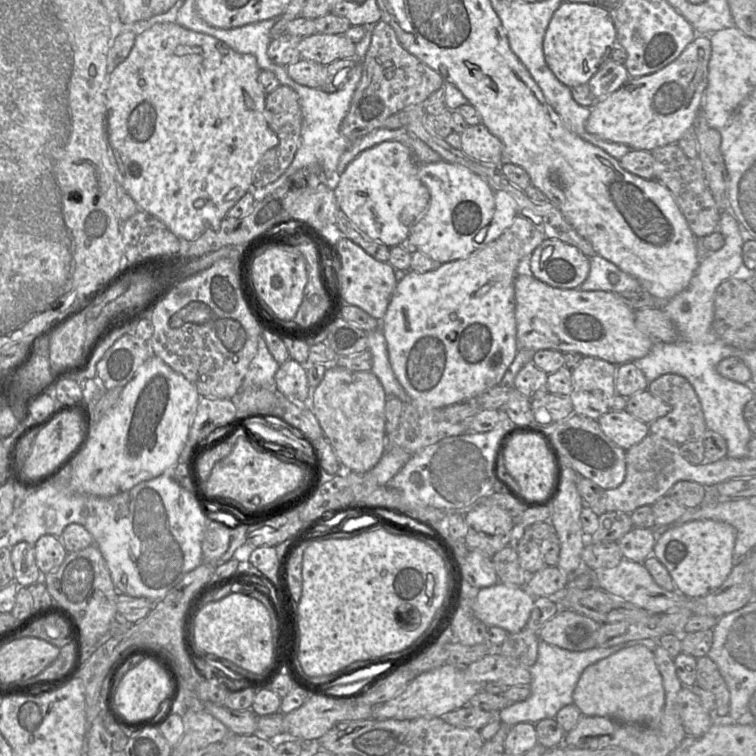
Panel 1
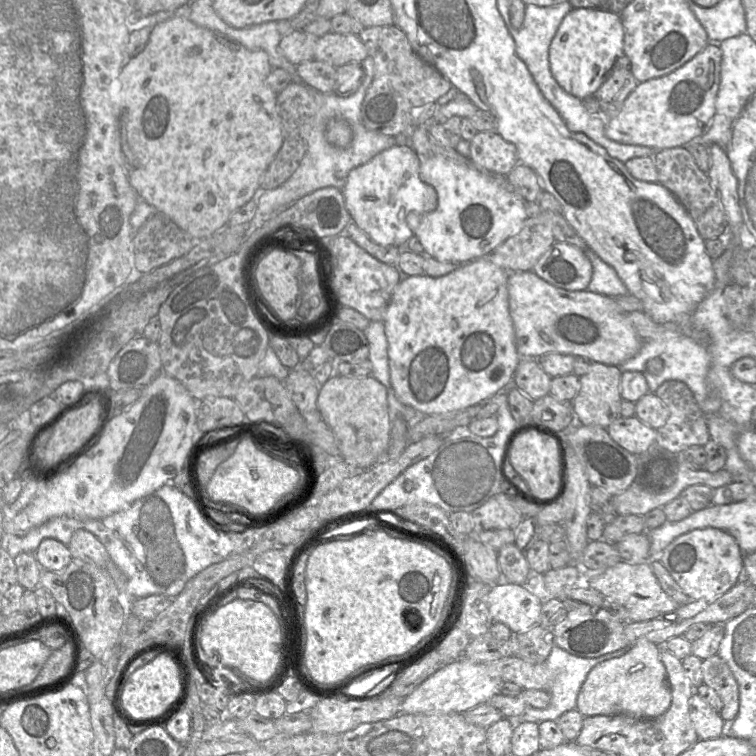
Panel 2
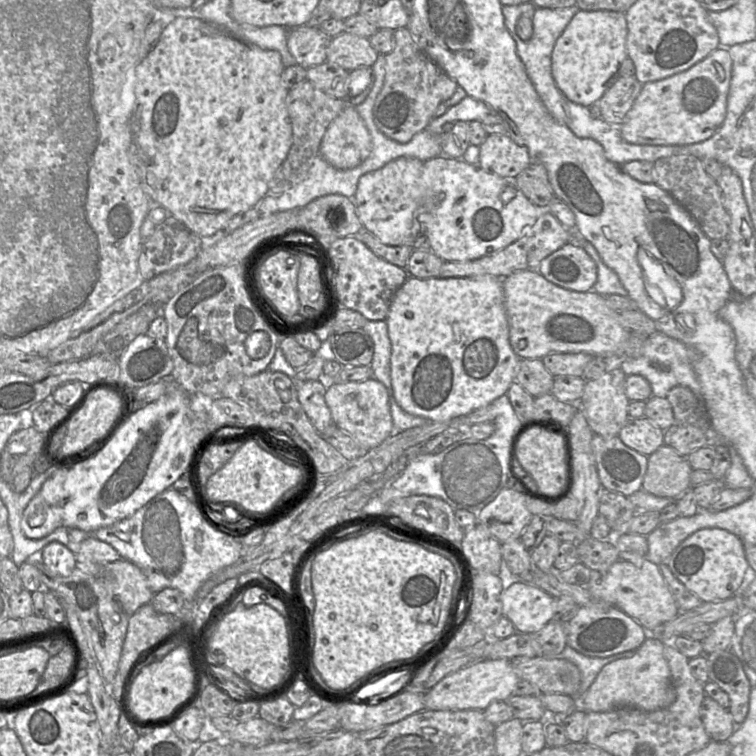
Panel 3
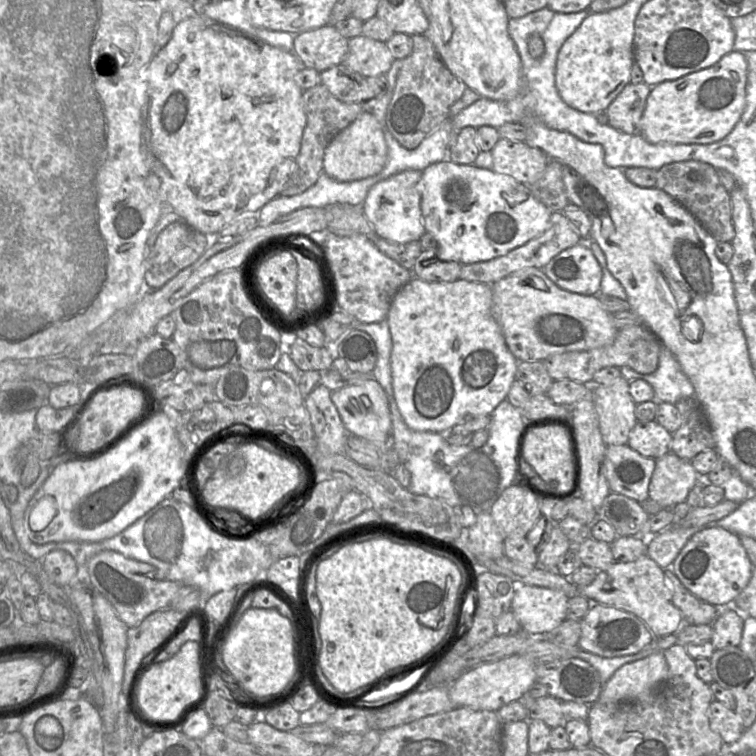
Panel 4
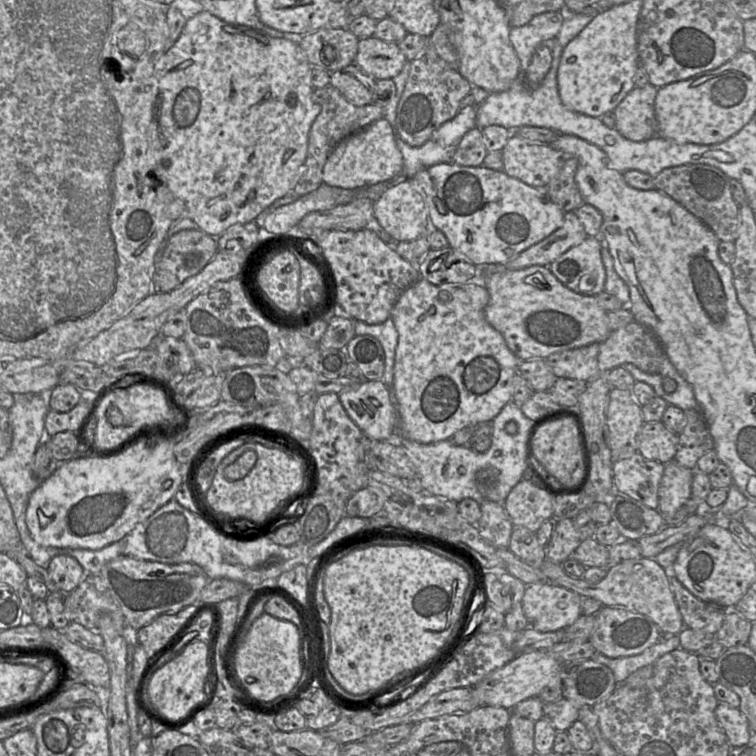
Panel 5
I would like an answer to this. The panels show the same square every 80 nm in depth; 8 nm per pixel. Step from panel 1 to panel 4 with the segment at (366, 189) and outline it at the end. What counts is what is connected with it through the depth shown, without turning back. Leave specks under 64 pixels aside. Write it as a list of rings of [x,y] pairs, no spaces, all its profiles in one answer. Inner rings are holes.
[[[404,170],[369,189],[361,210],[378,236],[396,243],[407,243],[419,240],[426,232],[420,206],[421,176],[422,170]]]

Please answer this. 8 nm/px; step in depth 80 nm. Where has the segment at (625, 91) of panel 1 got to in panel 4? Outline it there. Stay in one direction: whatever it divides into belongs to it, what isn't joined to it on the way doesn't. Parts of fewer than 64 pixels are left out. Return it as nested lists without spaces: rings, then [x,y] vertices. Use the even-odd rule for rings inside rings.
[[[731,51],[714,65],[651,87],[639,134],[653,144],[712,144],[725,138],[746,104],[748,66],[741,51]]]

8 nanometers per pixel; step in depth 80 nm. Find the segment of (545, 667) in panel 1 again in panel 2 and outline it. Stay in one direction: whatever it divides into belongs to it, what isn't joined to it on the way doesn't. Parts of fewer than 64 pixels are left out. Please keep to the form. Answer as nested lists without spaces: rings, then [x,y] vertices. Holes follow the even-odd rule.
[[[554,645],[544,664],[550,673],[550,686],[546,690],[550,694],[550,703],[544,709],[528,706],[519,717],[504,717],[510,719],[513,725],[522,722],[540,723],[546,720],[556,721],[563,713],[576,709],[578,693],[588,673],[598,664],[612,658],[622,656],[627,649],[620,649],[596,658],[584,658],[575,656],[566,650]]]

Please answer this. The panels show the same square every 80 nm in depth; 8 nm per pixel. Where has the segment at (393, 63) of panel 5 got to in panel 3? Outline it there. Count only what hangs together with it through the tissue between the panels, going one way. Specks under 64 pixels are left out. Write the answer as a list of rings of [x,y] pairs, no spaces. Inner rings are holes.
[[[343,32],[331,38],[327,61],[351,71],[360,67],[372,67],[379,53],[371,46],[368,38]]]

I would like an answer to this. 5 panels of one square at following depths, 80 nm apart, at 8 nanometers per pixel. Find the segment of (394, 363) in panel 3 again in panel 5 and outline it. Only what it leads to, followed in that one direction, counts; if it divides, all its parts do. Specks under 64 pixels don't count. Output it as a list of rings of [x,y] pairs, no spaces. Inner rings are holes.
[[[419,278],[399,295],[391,312],[391,317],[398,332],[393,371],[393,387],[399,405],[399,436],[423,444],[450,440],[458,430],[464,427],[483,422],[491,422],[501,409],[512,401],[512,379],[517,373],[518,359],[507,347],[503,336],[487,322],[484,310],[488,301],[489,293],[485,285],[482,281],[477,280],[462,284],[442,283],[441,285],[433,285],[426,279]],[[441,291],[447,291],[451,294],[452,300],[449,303],[442,303],[439,300],[438,296]]]

